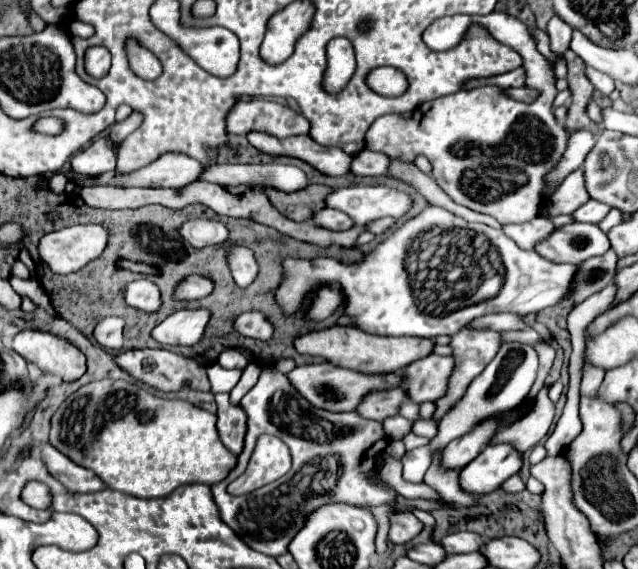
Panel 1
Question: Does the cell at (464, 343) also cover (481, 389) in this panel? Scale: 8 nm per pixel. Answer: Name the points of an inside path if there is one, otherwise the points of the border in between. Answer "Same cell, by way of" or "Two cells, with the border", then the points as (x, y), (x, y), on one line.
Two cells, with the border (438, 421), (442, 420), (459, 402), (459, 399), (462, 399), (470, 384), (485, 371), (489, 361), (494, 359), (494, 356), (496, 356), (503, 344)

